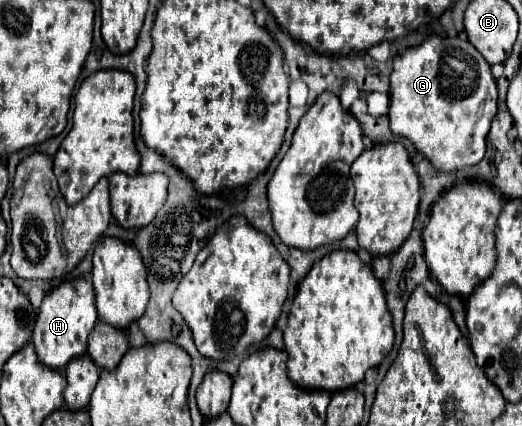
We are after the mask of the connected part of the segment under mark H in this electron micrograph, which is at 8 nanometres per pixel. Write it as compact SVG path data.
M77 278L53 288L43 299L33 330L33 344L39 354L39 360L47 368L59 370L67 366L69 360L87 354L88 338L95 322L97 322L97 310L95 310L95 292L91 280Z

